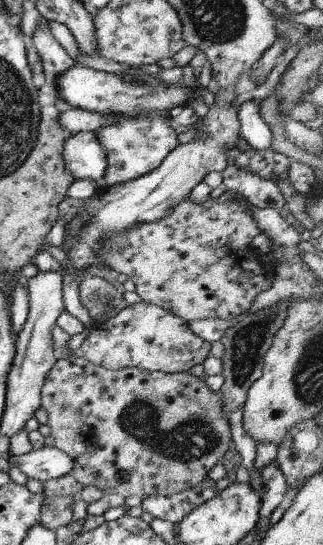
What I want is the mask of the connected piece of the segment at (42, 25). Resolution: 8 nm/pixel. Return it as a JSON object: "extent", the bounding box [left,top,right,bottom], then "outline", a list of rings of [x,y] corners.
{"extent":[28,18,76,106],"outline":[[[42,18],[28,41],[35,48],[42,67],[43,83],[39,88],[40,92],[51,94],[56,99],[54,104],[61,106],[62,100],[58,100],[57,78],[66,69],[73,67],[76,64],[75,60],[70,59],[62,46],[54,40],[46,21]]]}

